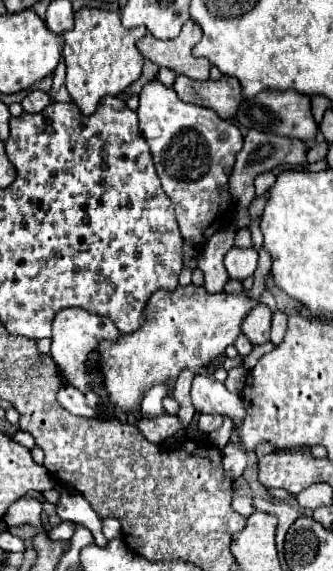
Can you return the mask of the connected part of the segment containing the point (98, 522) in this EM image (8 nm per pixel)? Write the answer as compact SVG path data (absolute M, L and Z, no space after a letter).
M56 483L56 489L62 491L60 503L56 505L56 511L58 511L60 519L88 527L94 535L94 543L96 545L106 545L108 541L102 535L102 519L92 511L90 503L82 495L76 495L72 489L66 489L60 483Z

